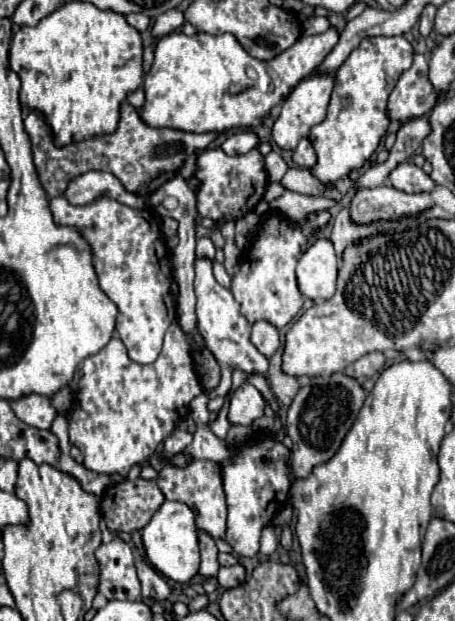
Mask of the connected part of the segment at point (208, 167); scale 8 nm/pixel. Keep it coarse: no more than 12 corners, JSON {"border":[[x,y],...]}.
{"border":[[205,149],[197,211],[221,229],[263,199],[265,157]]}

